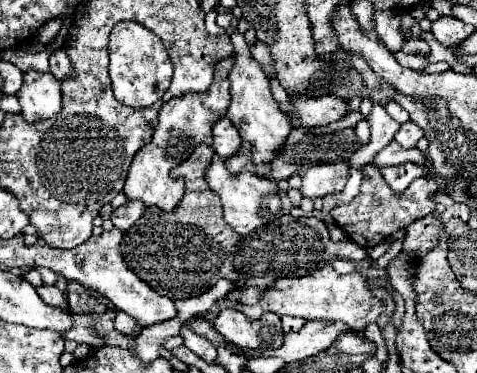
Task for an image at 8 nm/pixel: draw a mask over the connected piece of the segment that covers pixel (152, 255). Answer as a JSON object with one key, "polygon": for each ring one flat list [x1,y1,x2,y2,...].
{"polygon":[[197,146,197,150,179,166,179,174,185,180,185,196,179,206,171,212,145,212,121,240,119,250,125,264,155,292,173,300,203,294,221,278,231,282,239,278,233,266,239,234,223,220,221,202,205,182,205,168,211,158,213,150,209,146]]}

